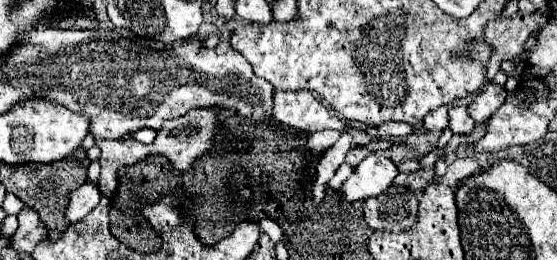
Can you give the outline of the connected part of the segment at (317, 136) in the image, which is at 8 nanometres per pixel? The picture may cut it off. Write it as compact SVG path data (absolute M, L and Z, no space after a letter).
M325 130L314 132L309 135L307 146L313 153L322 154L340 138L341 132L336 130Z

